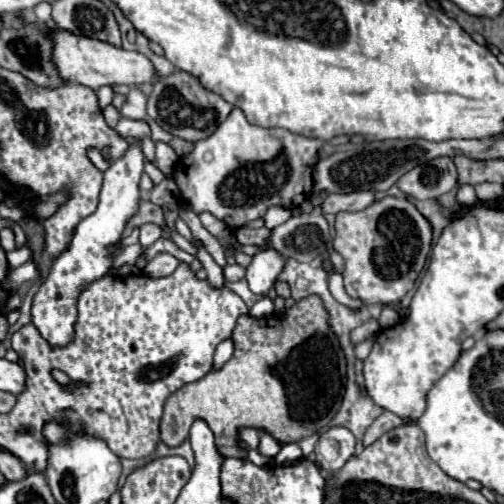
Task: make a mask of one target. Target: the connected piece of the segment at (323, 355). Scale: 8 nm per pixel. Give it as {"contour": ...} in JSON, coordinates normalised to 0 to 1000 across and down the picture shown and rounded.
{"contour":[[[617,585],[589,597],[569,613],[569,629],[534,625],[522,633],[502,633],[482,625],[470,637],[470,688],[458,712],[438,728],[407,744],[387,760],[371,760],[339,782],[327,800],[327,819],[319,831],[319,875],[335,887],[359,883],[375,867],[383,835],[403,831],[427,859],[427,879],[446,907],[470,907],[490,915],[490,895],[474,887],[474,851],[502,847],[522,851],[550,875],[601,871],[649,847],[665,827],[685,772],[685,708],[669,681],[669,669],[649,645],[649,617],[633,589]]]}

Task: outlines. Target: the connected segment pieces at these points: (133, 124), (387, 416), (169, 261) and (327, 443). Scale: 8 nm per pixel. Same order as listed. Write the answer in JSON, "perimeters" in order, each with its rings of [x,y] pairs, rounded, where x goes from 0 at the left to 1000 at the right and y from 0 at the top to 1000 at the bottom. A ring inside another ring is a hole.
{"perimeters":[[[[248,232],[236,236],[228,260],[244,272],[260,272],[260,268],[276,268],[276,276],[300,272],[300,256],[296,256],[292,240],[264,240],[264,236],[248,236]]],[[[760,815],[760,823],[752,823],[752,827],[744,831],[744,839],[724,855],[724,863],[720,863],[720,883],[724,883],[724,887],[740,883],[740,875],[748,875],[748,867],[764,863],[768,855],[776,855],[780,847],[792,847],[792,843],[800,843],[800,839],[808,839],[808,835],[796,831],[796,827],[788,827],[788,823],[780,823],[780,819],[772,819],[772,815]]],[[[315,502],[300,522],[292,522],[292,530],[284,534],[284,542],[300,546],[300,550],[327,550],[339,546],[347,538],[347,530],[355,526],[355,518],[331,502]]],[[[657,847],[649,859],[633,867],[625,883],[629,919],[653,938],[677,931],[700,899],[704,899],[704,867],[685,847]]]]}

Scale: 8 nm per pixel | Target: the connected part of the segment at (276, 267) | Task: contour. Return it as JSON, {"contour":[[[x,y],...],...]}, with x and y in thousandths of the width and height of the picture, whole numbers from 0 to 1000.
{"contour":[[[522,490],[514,494],[502,514],[498,526],[490,530],[490,546],[486,554],[494,558],[494,573],[510,585],[526,585],[550,558],[550,546],[565,534],[565,510],[558,510],[558,502],[550,502],[550,494],[542,490]]]}

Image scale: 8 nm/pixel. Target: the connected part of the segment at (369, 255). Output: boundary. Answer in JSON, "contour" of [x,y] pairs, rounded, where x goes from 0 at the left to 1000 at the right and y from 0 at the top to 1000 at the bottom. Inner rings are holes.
{"contour":[[[760,391],[724,419],[669,423],[665,498],[685,514],[685,577],[700,593],[736,601],[784,601],[823,569],[855,494],[859,450],[808,395]]]}

